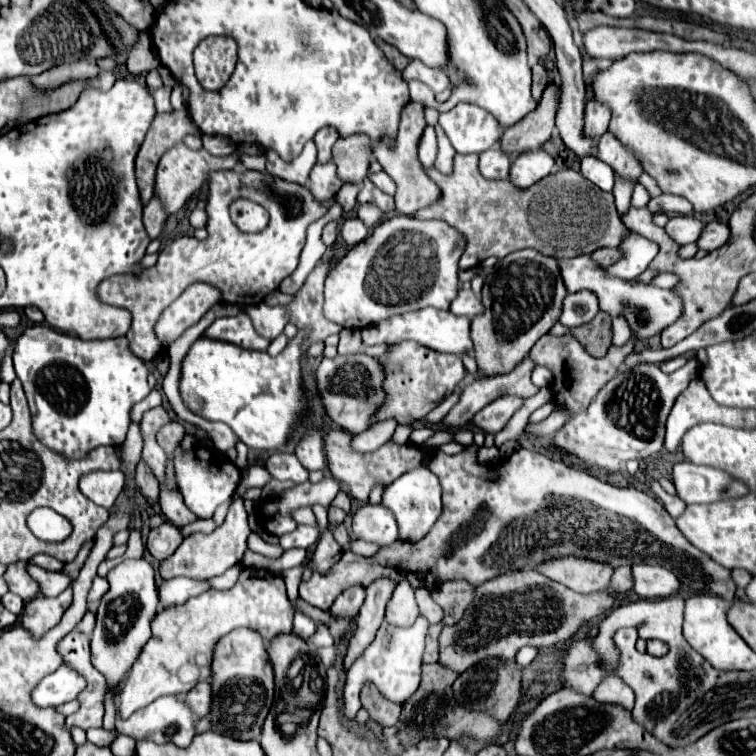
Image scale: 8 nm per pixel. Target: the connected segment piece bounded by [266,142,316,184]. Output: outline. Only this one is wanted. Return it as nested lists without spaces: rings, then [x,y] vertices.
[[[308,142],[300,156],[296,156],[292,162],[280,160],[274,152],[266,152],[266,172],[272,176],[278,176],[282,180],[290,180],[294,184],[306,184],[312,166],[316,164],[316,146],[314,142]]]

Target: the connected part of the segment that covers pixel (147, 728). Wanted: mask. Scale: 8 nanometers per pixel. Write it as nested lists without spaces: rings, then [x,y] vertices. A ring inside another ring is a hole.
[[[160,696],[158,700],[154,700],[152,704],[148,704],[146,708],[140,708],[138,712],[134,712],[134,716],[122,720],[118,716],[118,706],[116,706],[116,730],[118,734],[126,734],[132,736],[134,740],[154,740],[156,744],[166,744],[166,742],[174,742],[176,746],[188,746],[194,738],[194,712],[186,706],[186,702],[180,696]]]

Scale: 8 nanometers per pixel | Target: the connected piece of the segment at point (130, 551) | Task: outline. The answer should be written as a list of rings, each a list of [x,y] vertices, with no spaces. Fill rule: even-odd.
[[[128,528],[130,532],[130,538],[128,538],[128,548],[126,552],[118,558],[118,560],[124,560],[124,558],[142,558],[142,552],[144,552],[144,544],[142,544],[142,538],[140,538],[140,530],[136,528]]]

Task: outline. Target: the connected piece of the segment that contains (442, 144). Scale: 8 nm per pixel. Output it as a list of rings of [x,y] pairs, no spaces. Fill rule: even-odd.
[[[436,124],[436,138],[438,138],[438,156],[434,162],[434,168],[442,174],[450,174],[452,172],[452,162],[454,162],[454,148],[450,148],[450,140],[444,134],[444,130]]]

